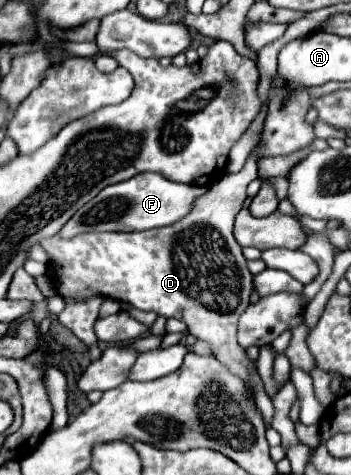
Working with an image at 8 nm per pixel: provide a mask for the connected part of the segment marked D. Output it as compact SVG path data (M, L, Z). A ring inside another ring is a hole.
M258 146L250 152L246 166L238 174L224 174L218 182L212 184L212 188L200 196L200 202L196 202L196 210L188 214L188 218L182 218L180 222L156 228L156 230L142 230L132 234L112 234L112 232L88 232L78 234L74 238L62 238L60 234L54 234L50 238L42 238L40 246L48 254L48 268L54 276L56 290L64 298L92 298L92 296L106 296L116 298L120 302L132 304L138 310L152 310L158 316L164 318L178 318L188 326L188 332L196 340L204 340L210 344L210 350L214 358L218 358L222 364L228 366L228 370L236 376L240 376L246 384L246 390L254 398L254 388L250 382L250 372L256 370L256 360L248 358L246 350L236 342L236 324L240 314L250 304L252 294L252 274L246 268L246 258L242 256L242 246L236 242L232 228L234 218L240 212L244 200L246 200L246 186L258 178Z

